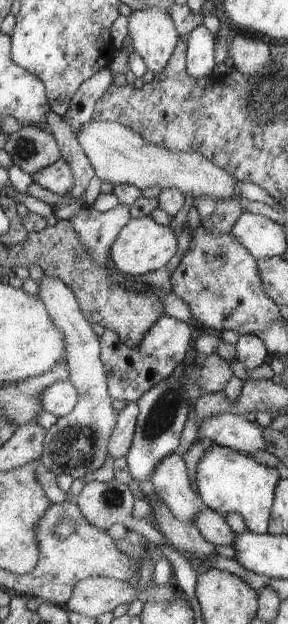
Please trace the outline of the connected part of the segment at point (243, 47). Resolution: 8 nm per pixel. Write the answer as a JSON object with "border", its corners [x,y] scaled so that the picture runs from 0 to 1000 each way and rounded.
{"border":[[[819,53],[802,66],[799,88],[813,109],[847,120],[889,120],[938,109],[944,101],[944,75],[931,69],[896,66],[892,59],[861,61]]]}

